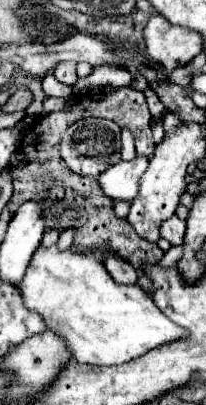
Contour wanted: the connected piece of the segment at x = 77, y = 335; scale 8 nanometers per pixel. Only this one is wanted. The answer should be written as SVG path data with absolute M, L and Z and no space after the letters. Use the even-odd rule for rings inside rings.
M39 245L35 255L31 257L31 263L27 267L25 277L21 279L17 287L19 295L23 297L25 309L37 313L43 317L45 325L55 331L55 335L61 335L67 343L71 355L79 363L95 365L95 367L109 367L109 365L121 365L125 361L137 359L145 355L151 349L157 349L163 343L181 339L187 335L187 331L179 325L175 325L171 319L167 319L153 303L153 299L139 287L139 285L119 285L107 275L105 265L97 259L93 251L77 251L77 249L57 249Z

